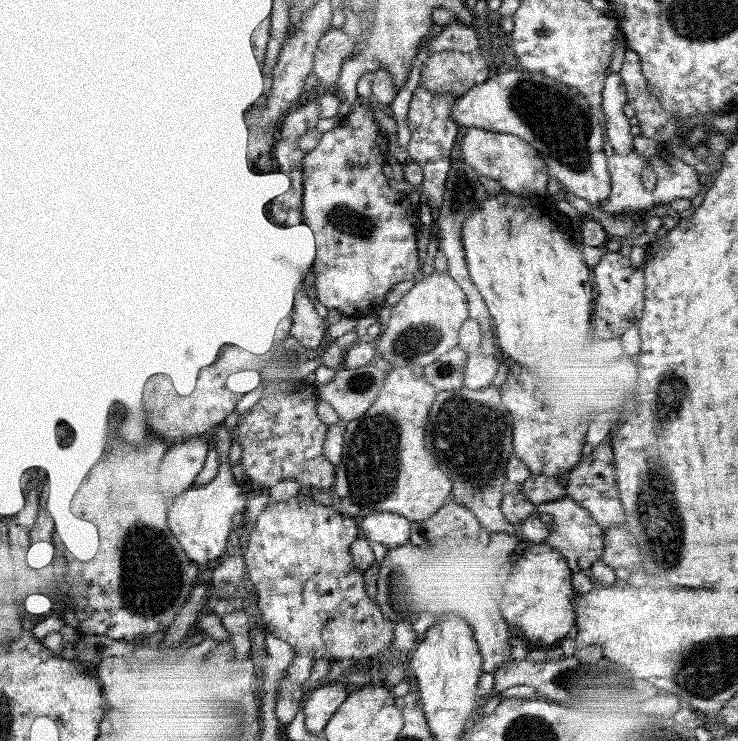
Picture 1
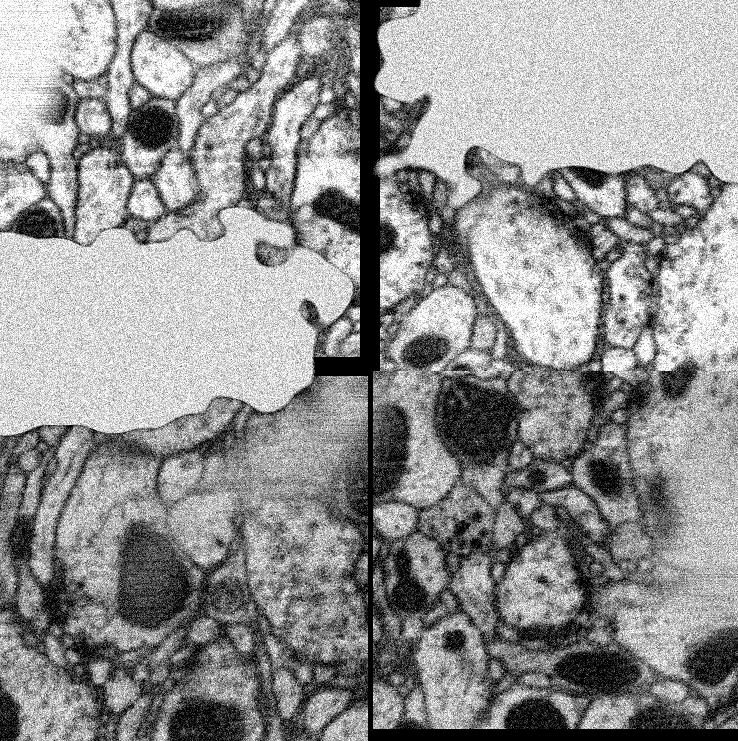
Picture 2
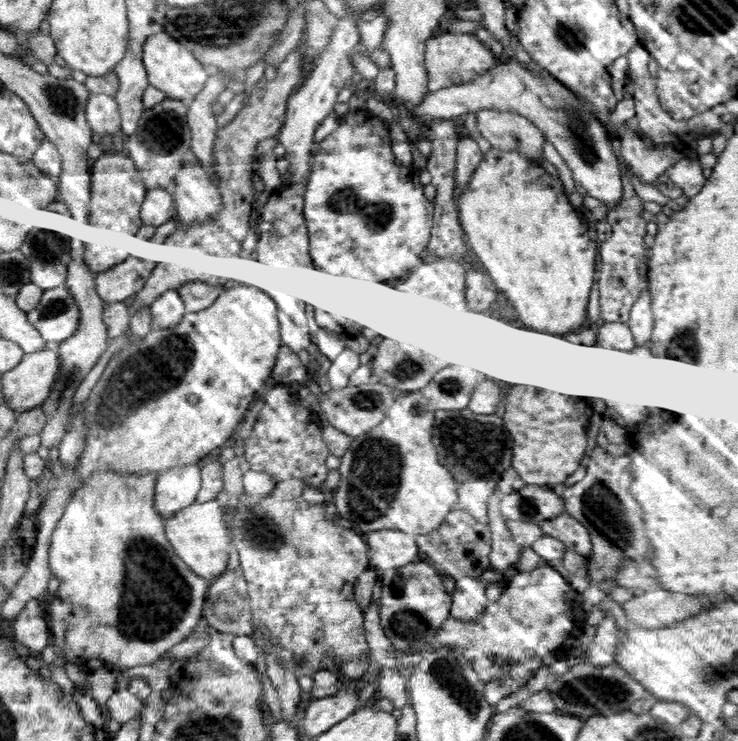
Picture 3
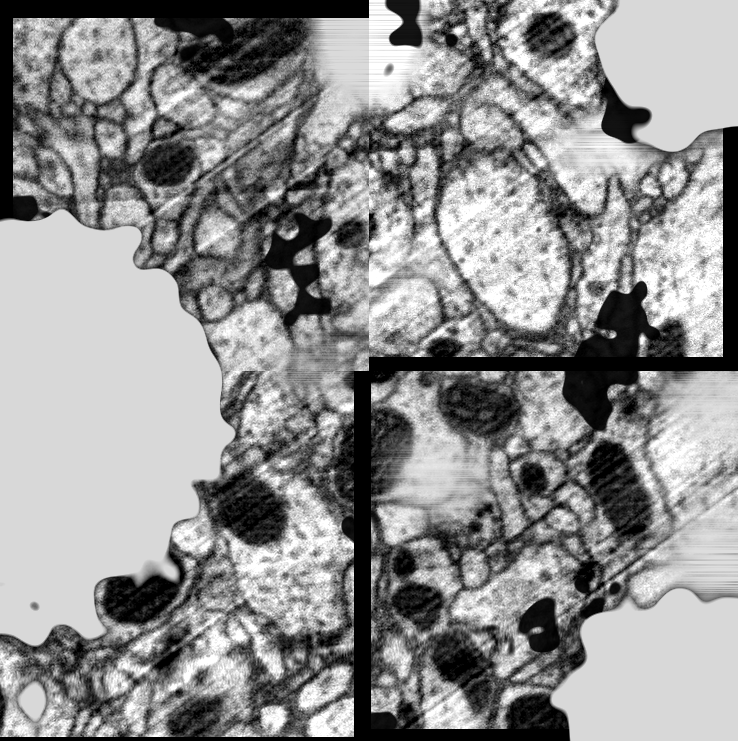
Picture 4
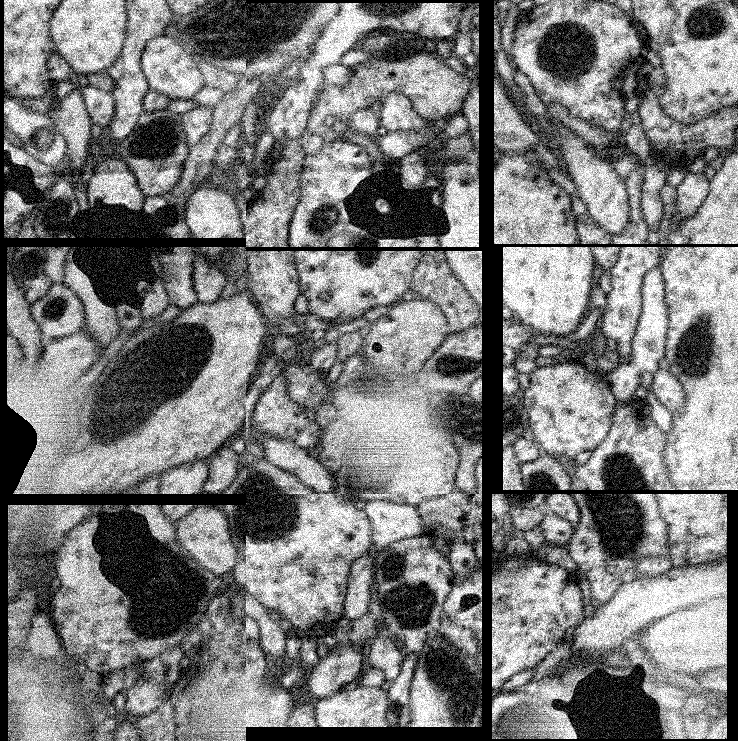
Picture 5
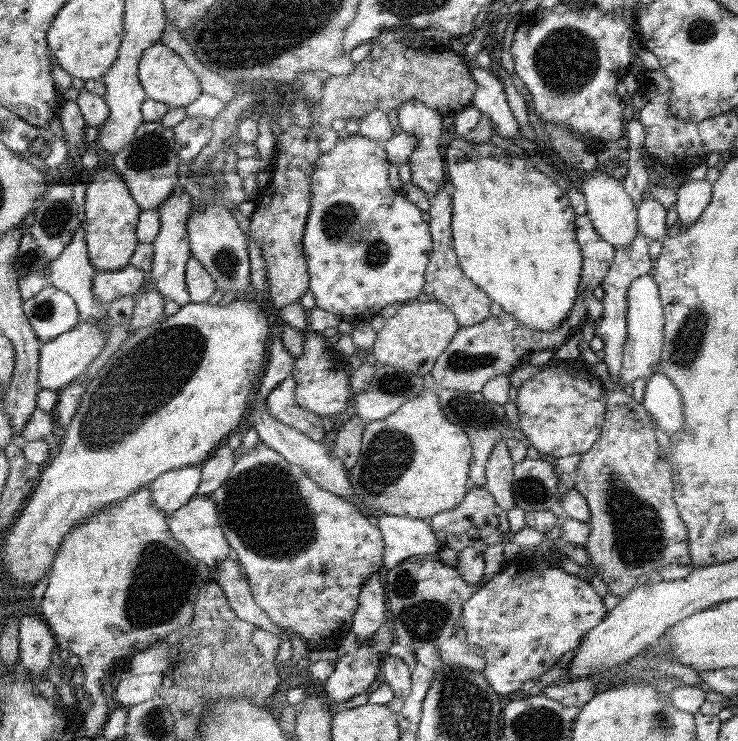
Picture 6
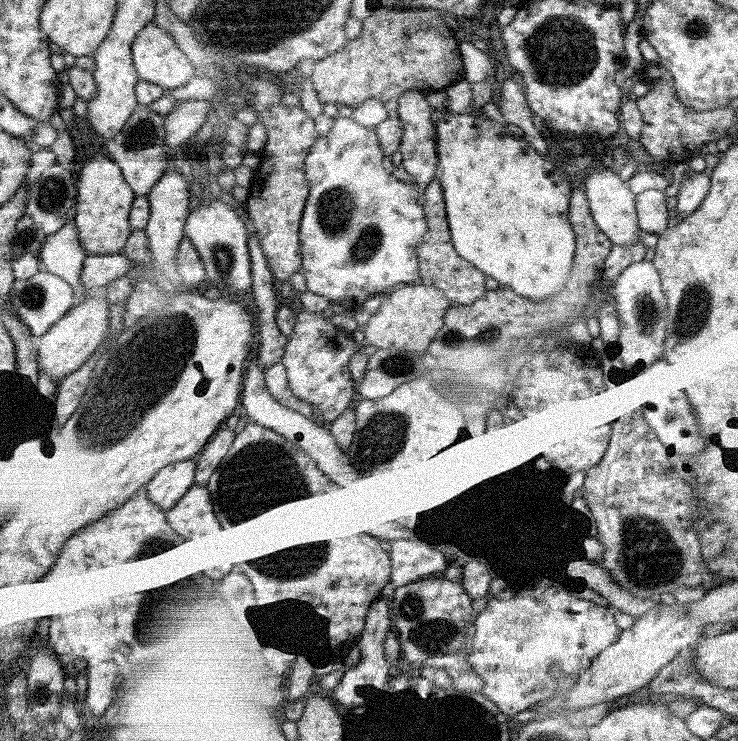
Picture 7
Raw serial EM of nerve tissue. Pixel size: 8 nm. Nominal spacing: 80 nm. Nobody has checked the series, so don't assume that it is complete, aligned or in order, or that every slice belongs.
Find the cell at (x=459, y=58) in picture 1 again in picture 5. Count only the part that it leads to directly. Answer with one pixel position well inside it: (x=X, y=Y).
(x=436, y=91)

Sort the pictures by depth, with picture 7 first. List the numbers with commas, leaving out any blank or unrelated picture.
7, 6, 5, 4, 3, 2, 1

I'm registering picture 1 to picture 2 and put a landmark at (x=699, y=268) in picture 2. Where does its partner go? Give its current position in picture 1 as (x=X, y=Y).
(x=688, y=262)

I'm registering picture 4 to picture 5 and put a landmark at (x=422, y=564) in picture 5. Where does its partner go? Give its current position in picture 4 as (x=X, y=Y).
(x=435, y=565)

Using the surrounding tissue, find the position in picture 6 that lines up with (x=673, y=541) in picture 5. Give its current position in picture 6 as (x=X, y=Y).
(x=685, y=544)

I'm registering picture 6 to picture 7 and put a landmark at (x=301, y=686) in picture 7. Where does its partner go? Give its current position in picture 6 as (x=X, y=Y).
(x=296, y=672)

